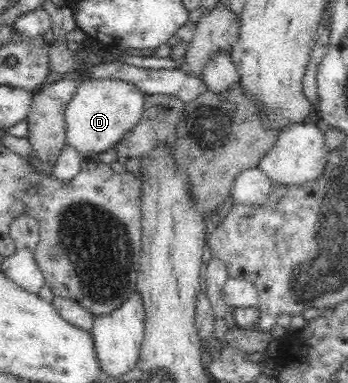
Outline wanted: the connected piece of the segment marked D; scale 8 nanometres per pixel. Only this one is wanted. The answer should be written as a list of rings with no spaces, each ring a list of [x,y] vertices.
[[[86,78],[77,85],[74,97],[68,102],[65,109],[66,143],[76,150],[76,153],[86,159],[95,157],[112,149],[125,133],[128,133],[141,119],[144,113],[145,95],[133,83],[116,79]]]

